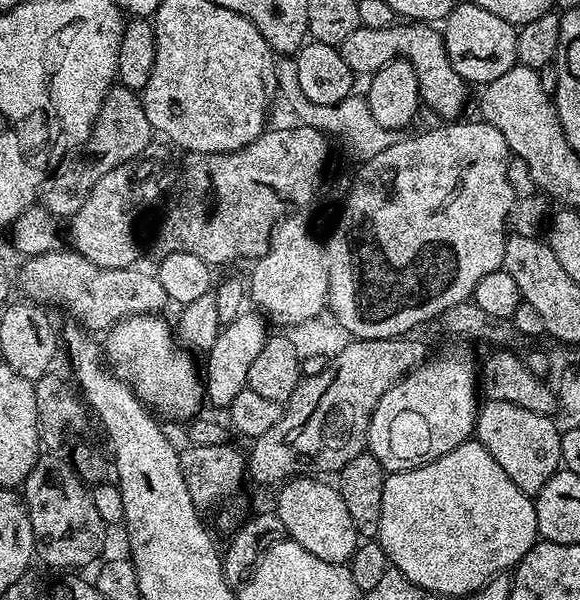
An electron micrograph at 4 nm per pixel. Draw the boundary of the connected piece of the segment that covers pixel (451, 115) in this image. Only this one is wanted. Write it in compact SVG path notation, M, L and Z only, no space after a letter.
M400 21L386 29L370 29L360 26L346 37L339 45L342 61L350 65L357 76L371 77L382 65L395 59L405 59L414 69L418 77L420 98L425 108L429 107L444 121L456 121L464 111L464 102L468 99L469 84L464 82L458 73L454 73L454 65L450 65L450 57L446 53L444 36L435 26L419 21Z

